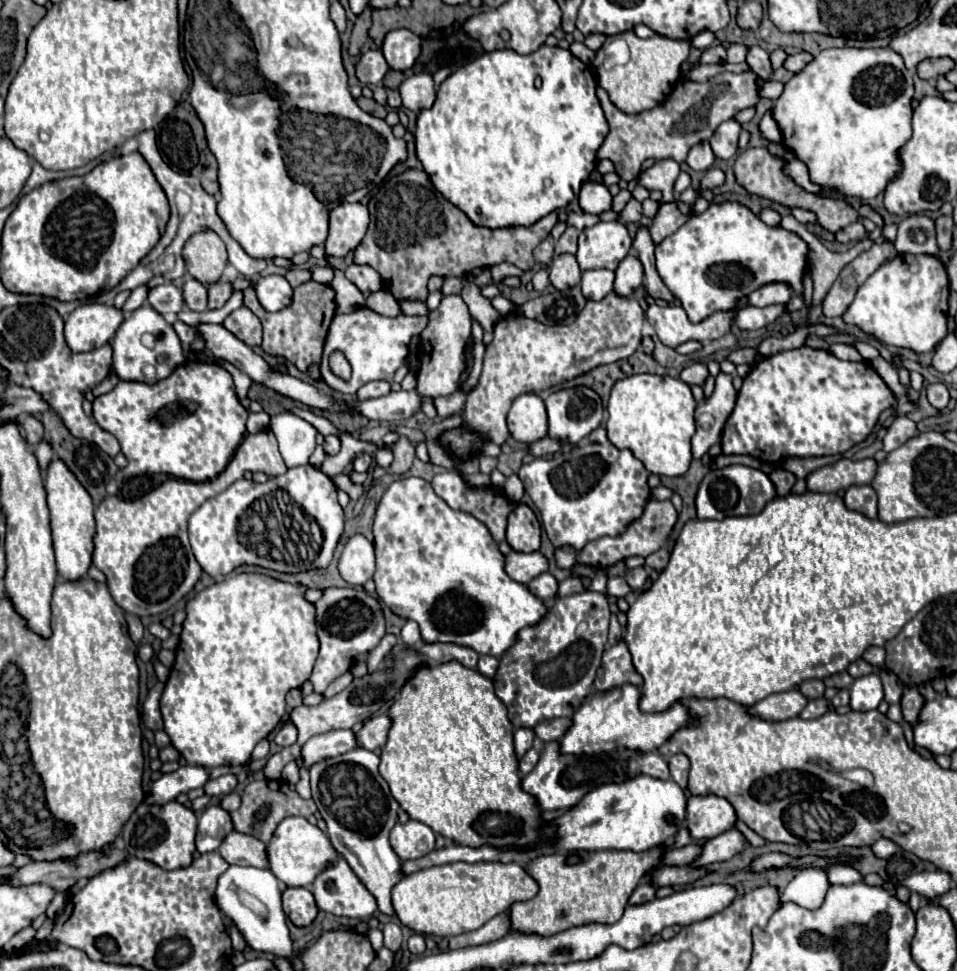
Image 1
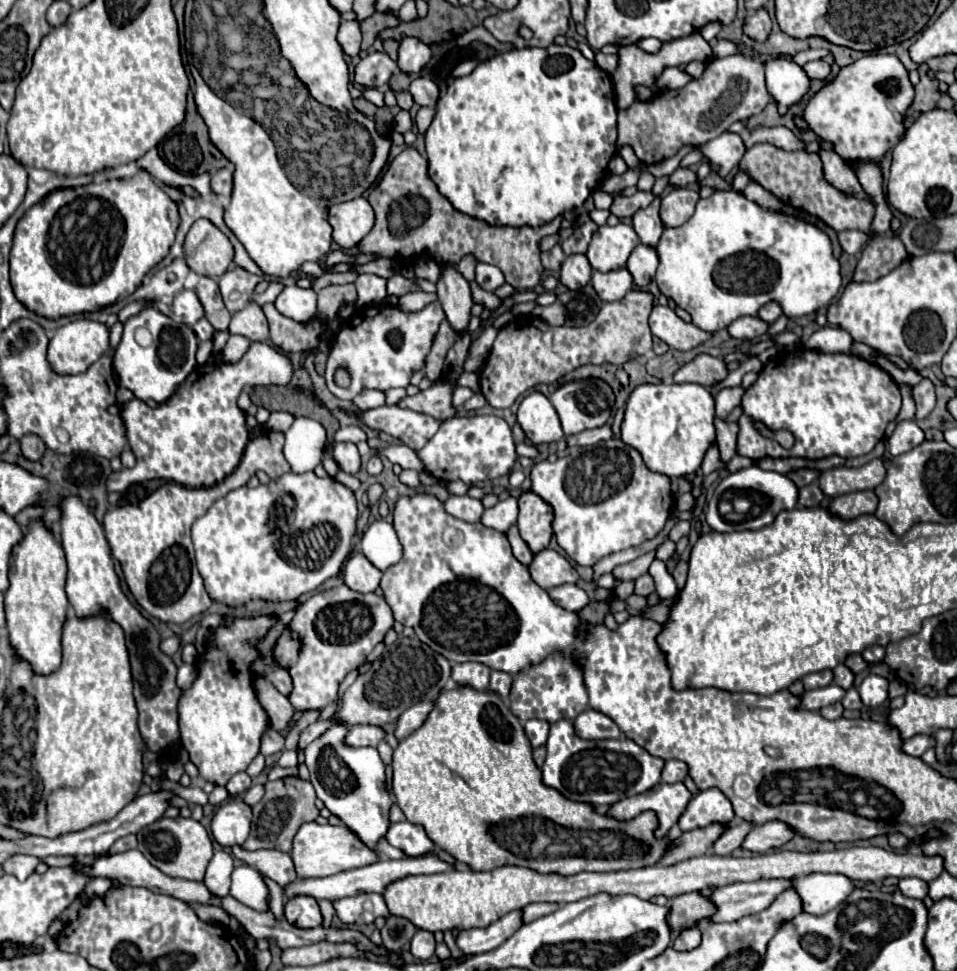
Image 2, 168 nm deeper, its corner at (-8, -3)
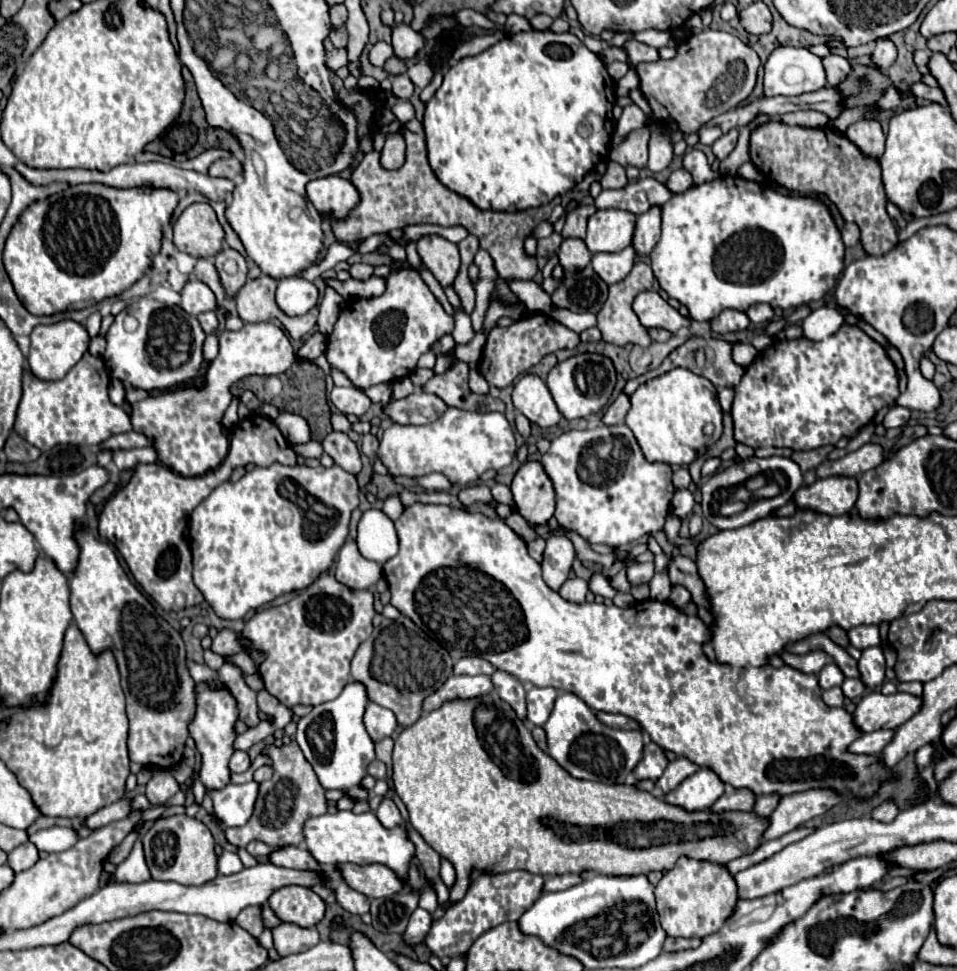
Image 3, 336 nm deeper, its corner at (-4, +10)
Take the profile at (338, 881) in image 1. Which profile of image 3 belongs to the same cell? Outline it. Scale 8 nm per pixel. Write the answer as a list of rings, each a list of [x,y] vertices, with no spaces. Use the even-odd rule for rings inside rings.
[[[340,883],[336,887],[336,899],[346,911],[356,913],[356,915],[364,915],[370,909],[370,899],[366,895],[350,889],[346,883]]]

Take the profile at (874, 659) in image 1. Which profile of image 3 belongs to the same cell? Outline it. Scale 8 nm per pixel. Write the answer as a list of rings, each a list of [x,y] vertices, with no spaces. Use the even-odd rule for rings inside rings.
[[[858,625],[858,627],[852,627],[848,631],[848,641],[856,649],[866,649],[866,647],[880,645],[878,625]]]

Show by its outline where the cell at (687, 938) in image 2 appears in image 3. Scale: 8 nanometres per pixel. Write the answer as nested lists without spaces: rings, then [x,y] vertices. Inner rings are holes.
[[[666,937],[664,951],[684,951],[684,949],[694,949],[698,945],[700,945],[700,939],[674,939],[674,937]]]

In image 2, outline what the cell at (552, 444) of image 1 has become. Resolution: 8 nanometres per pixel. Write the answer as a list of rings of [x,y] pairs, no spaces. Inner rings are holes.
[[[606,424],[606,426],[596,428],[596,430],[584,430],[584,432],[580,432],[580,434],[568,436],[568,438],[566,438],[566,446],[590,446],[590,444],[608,440],[610,436],[612,436],[612,432],[610,432],[610,426]]]

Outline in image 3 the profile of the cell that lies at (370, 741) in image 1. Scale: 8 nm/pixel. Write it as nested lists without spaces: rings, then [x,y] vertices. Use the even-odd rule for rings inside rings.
[[[454,675],[450,677],[428,701],[424,701],[424,711],[434,711],[446,701],[456,701],[456,699],[478,699],[484,695],[490,695],[494,691],[494,683],[488,675]]]

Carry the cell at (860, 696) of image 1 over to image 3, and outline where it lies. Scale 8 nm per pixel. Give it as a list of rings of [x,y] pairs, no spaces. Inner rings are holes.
[[[868,647],[862,651],[862,657],[858,659],[858,669],[862,673],[862,681],[866,687],[874,689],[884,683],[884,653],[880,647]]]

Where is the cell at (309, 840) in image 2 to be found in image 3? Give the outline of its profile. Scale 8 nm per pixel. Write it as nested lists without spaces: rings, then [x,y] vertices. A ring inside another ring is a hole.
[[[338,811],[338,813],[326,813],[320,817],[312,817],[304,825],[306,845],[308,851],[314,855],[314,859],[320,865],[336,865],[336,863],[356,863],[356,865],[370,865],[380,863],[392,869],[402,883],[408,881],[408,869],[410,861],[416,855],[414,843],[408,839],[404,827],[396,825],[392,829],[386,829],[378,817],[370,811],[366,813],[352,813],[352,811]]]

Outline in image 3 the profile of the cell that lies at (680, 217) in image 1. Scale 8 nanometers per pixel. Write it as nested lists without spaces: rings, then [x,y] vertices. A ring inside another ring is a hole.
[[[676,169],[672,171],[672,175],[668,177],[668,183],[666,187],[674,193],[684,193],[686,189],[690,189],[694,183],[692,183],[692,175],[686,171],[686,169]]]

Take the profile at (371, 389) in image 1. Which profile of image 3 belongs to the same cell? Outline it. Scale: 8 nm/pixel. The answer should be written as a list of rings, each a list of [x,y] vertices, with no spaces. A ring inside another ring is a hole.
[[[334,387],[330,393],[330,401],[342,415],[364,415],[368,407],[372,405],[370,399],[360,389],[346,389],[346,387]]]

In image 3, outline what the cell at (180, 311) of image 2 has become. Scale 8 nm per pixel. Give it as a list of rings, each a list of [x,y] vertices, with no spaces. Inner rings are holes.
[[[190,277],[188,285],[184,285],[180,295],[182,295],[182,309],[190,315],[216,311],[216,307],[218,307],[212,289],[206,283],[198,281],[196,277]]]

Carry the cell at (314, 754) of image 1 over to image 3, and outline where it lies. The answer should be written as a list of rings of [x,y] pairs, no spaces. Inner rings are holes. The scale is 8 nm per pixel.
[[[376,703],[368,705],[366,715],[364,715],[364,723],[366,723],[368,735],[372,737],[374,743],[378,743],[384,737],[390,737],[398,727],[396,715],[390,709],[386,709],[382,705],[376,705]]]

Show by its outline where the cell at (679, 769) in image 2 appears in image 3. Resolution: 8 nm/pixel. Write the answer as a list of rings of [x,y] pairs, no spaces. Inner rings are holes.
[[[646,737],[646,739],[644,739],[644,749],[642,749],[642,759],[640,759],[640,763],[634,767],[632,773],[634,773],[634,777],[636,777],[638,781],[642,781],[642,779],[652,779],[652,781],[656,781],[656,779],[664,773],[666,765],[668,765],[668,759],[664,757],[662,747],[656,745],[654,741],[650,741],[650,739]]]

